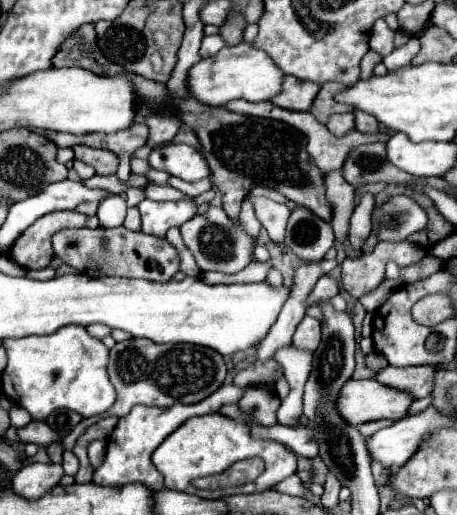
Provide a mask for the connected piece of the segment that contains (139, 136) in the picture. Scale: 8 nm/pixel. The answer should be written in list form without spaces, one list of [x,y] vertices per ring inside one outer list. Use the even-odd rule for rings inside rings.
[[[131,125],[129,129],[117,131],[117,133],[85,133],[85,135],[71,135],[71,133],[55,133],[45,131],[45,137],[53,141],[57,147],[75,147],[75,145],[87,145],[95,149],[109,149],[117,153],[120,160],[117,176],[122,181],[127,181],[131,174],[130,160],[132,154],[145,145],[147,139],[147,125]]]

